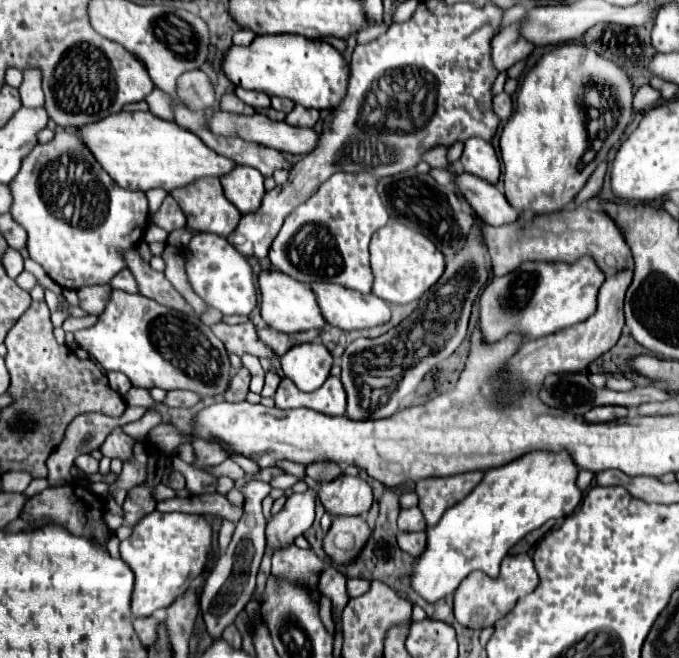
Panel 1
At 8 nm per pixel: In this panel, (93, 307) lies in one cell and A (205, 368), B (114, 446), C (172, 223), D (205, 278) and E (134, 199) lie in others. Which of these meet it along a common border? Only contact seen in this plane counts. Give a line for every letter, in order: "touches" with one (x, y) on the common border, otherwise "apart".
A: touches (107, 302)
B: apart
C: apart
D: apart
E: touches (92, 285)

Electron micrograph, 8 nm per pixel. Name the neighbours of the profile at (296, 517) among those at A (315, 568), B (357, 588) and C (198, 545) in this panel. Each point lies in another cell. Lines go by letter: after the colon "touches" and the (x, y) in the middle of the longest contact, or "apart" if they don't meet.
A: touches (284, 547)
B: apart
C: apart

